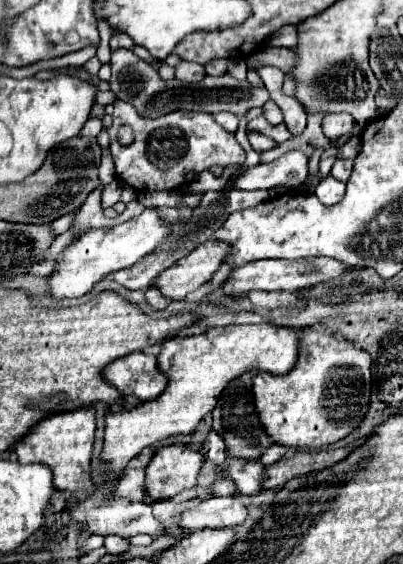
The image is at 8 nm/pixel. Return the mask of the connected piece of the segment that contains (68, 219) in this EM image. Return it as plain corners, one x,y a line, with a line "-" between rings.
78,211
64,215
52,221
51,226
52,229
54,230
54,233
56,235
61,235
62,233
66,232
70,228
77,212

